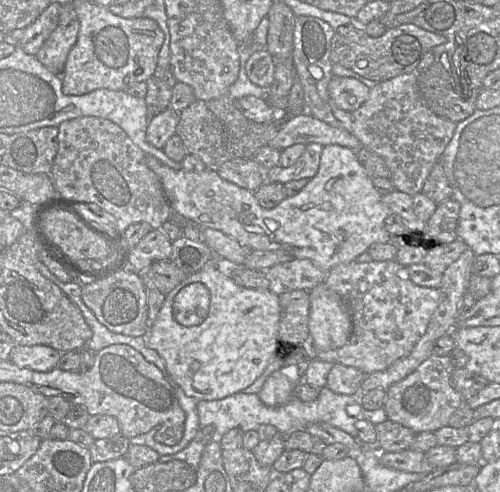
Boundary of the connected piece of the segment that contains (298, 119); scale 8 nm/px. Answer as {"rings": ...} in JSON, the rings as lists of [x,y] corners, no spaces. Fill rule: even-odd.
{"rings":[[[307,111],[283,118],[277,134],[268,145],[283,150],[297,143],[304,145],[318,143],[322,146],[337,144],[352,150],[359,150],[362,147],[359,140],[350,132],[331,126]]]}

